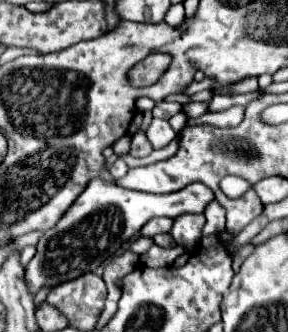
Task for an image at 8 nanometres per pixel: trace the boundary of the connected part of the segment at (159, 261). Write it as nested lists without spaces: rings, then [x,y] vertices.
[[[153,243],[150,249],[140,256],[140,262],[153,268],[171,266],[175,259],[185,252],[189,252],[189,250],[185,246],[179,246],[179,244],[170,248],[161,248]]]

